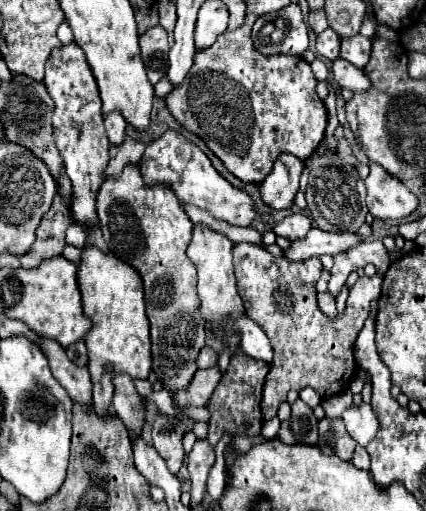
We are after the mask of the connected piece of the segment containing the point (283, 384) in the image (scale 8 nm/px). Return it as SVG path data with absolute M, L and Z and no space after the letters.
M236 244L234 246L234 274L236 274L236 286L238 294L244 300L244 312L248 318L252 318L270 338L274 360L270 362L270 372L266 376L264 394L262 394L262 416L264 420L270 420L276 416L278 406L286 402L286 394L290 390L302 390L306 386L314 388L322 398L330 398L334 394L346 392L352 376L356 374L356 360L354 360L354 340L362 328L362 322L370 314L370 302L380 296L382 276L362 276L349 288L346 308L342 315L334 320L324 316L324 312L318 308L316 302L316 282L320 278L322 264L318 258L310 258L304 262L288 262L284 258L276 258L270 252L266 252L260 244Z

